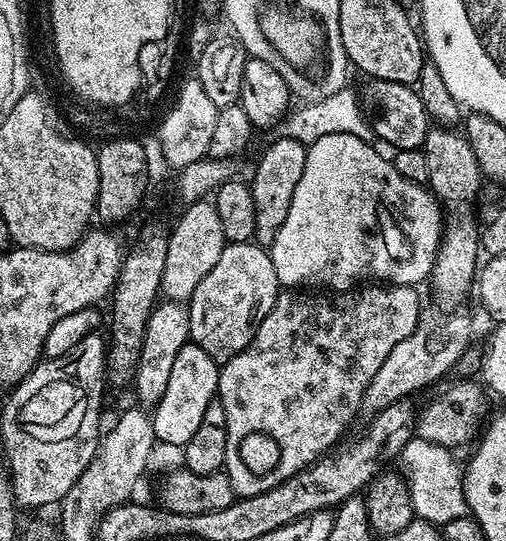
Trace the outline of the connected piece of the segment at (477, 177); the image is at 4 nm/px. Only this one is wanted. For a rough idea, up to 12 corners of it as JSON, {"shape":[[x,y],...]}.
{"shape":[[431,128],[422,146],[444,229],[428,286],[442,308],[471,297],[484,185],[465,133]]}

